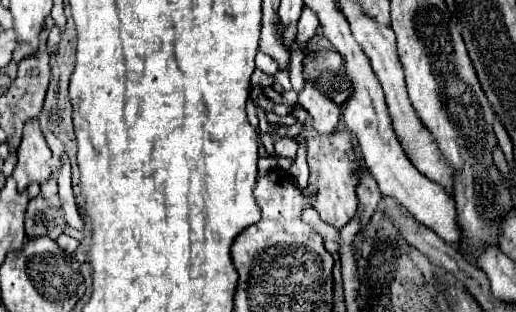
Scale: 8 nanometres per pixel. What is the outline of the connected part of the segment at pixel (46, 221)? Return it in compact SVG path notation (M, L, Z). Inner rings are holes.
M41 196L29 202L27 214L25 214L27 238L49 236L51 240L55 240L63 232L63 226L65 226L65 220L63 220L61 210L51 208Z

